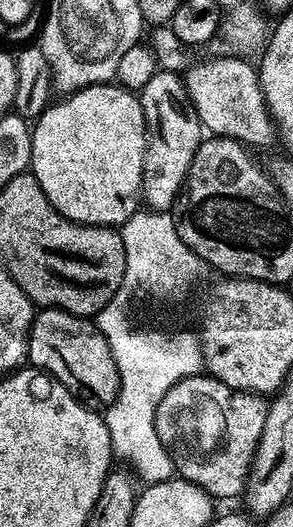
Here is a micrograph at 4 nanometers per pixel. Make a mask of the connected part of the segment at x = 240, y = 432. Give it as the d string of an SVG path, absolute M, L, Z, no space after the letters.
M210 374L186 376L168 390L157 406L157 438L161 438L182 479L192 480L212 498L227 500L246 489L268 407L262 395L239 392Z

